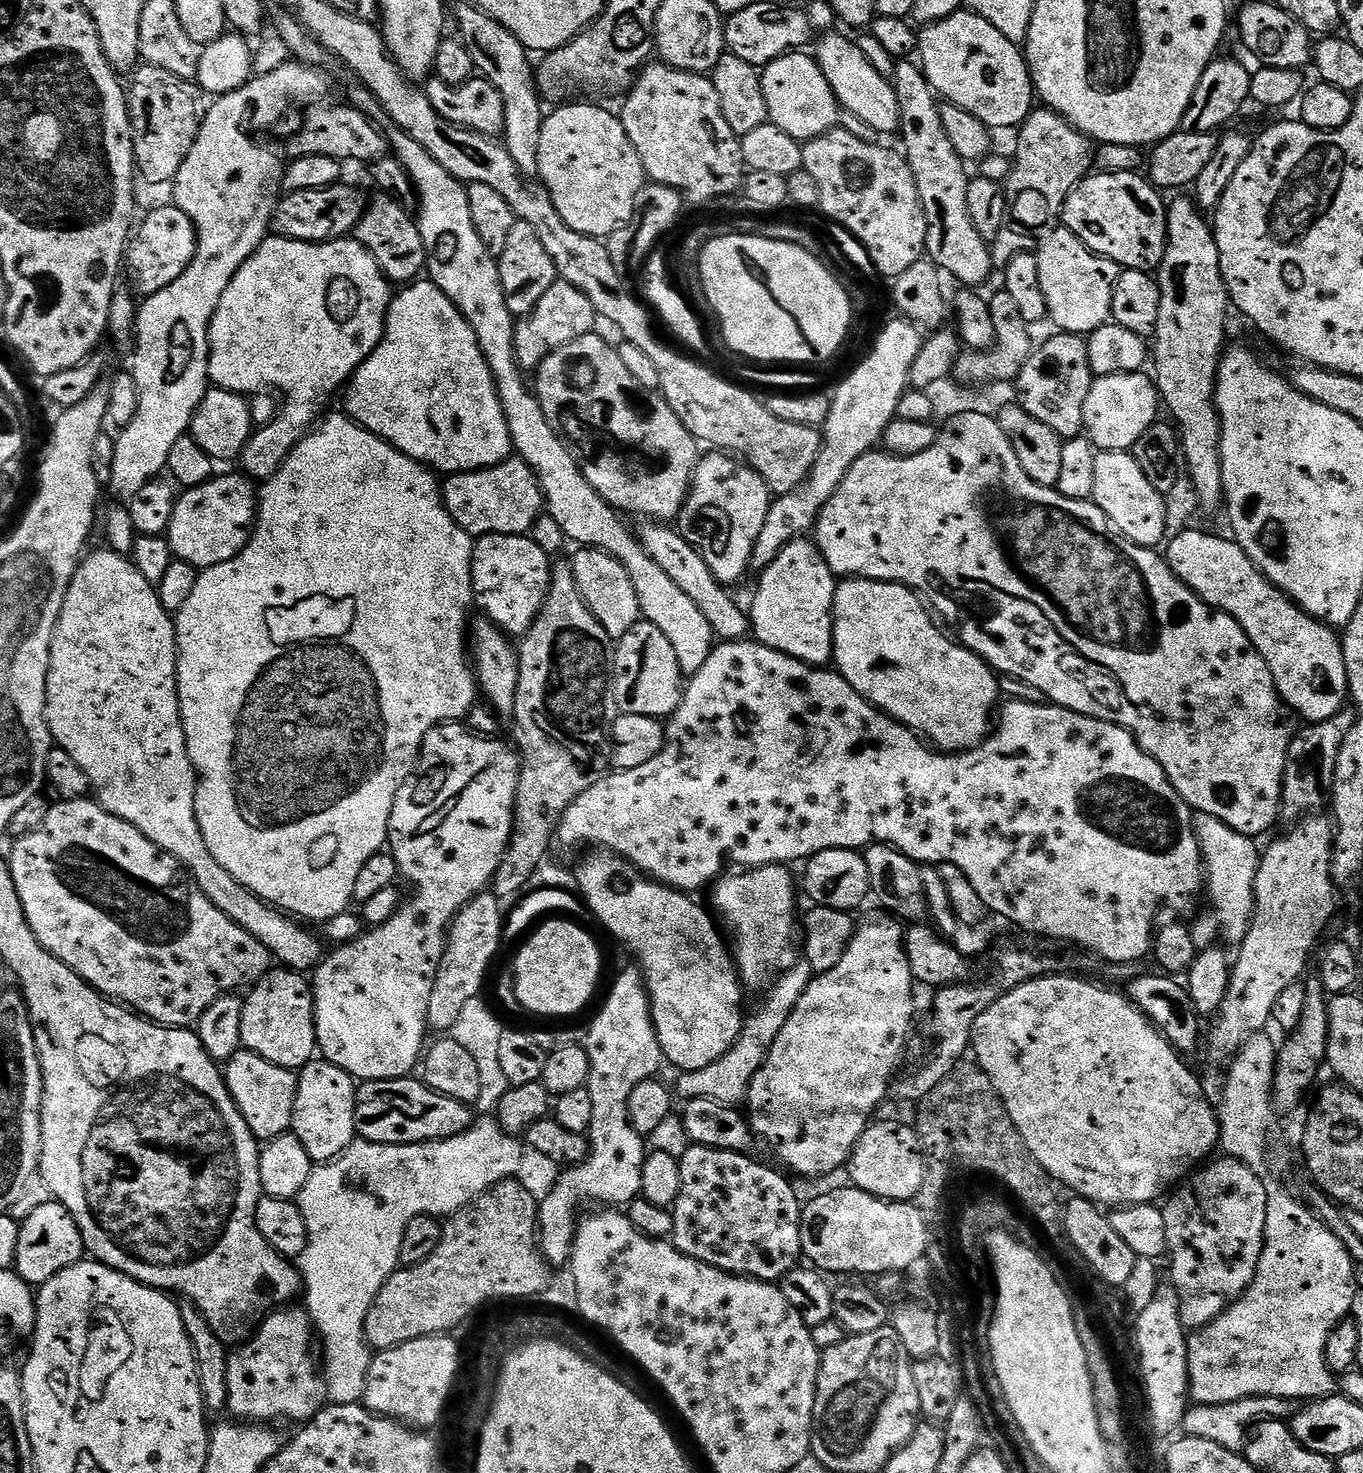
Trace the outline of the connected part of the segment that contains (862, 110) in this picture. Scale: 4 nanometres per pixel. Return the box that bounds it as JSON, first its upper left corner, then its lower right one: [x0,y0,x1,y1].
[814,30,900,133]

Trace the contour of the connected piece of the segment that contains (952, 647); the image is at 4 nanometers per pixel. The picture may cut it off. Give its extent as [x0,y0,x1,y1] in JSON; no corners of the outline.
[832,579,998,754]

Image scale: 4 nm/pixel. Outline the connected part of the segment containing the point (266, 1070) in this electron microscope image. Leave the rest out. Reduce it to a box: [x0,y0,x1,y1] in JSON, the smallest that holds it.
[222,1050,298,1141]

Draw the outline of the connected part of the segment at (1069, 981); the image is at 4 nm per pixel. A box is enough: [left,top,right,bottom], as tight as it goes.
[970,974,1220,1206]

